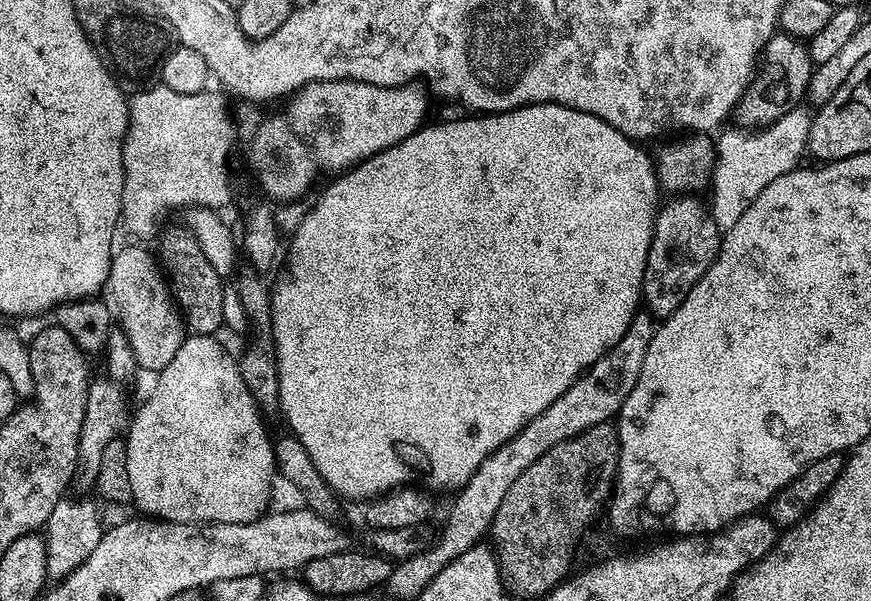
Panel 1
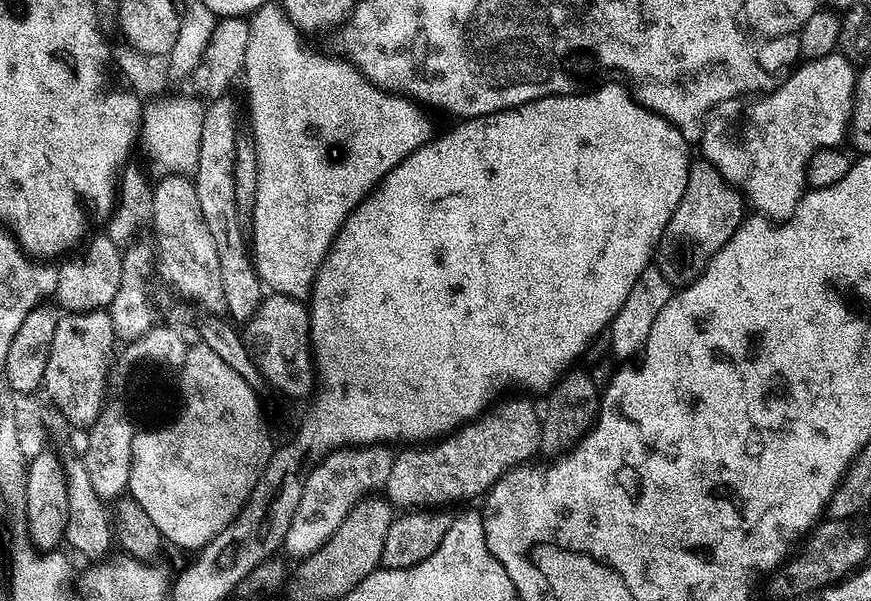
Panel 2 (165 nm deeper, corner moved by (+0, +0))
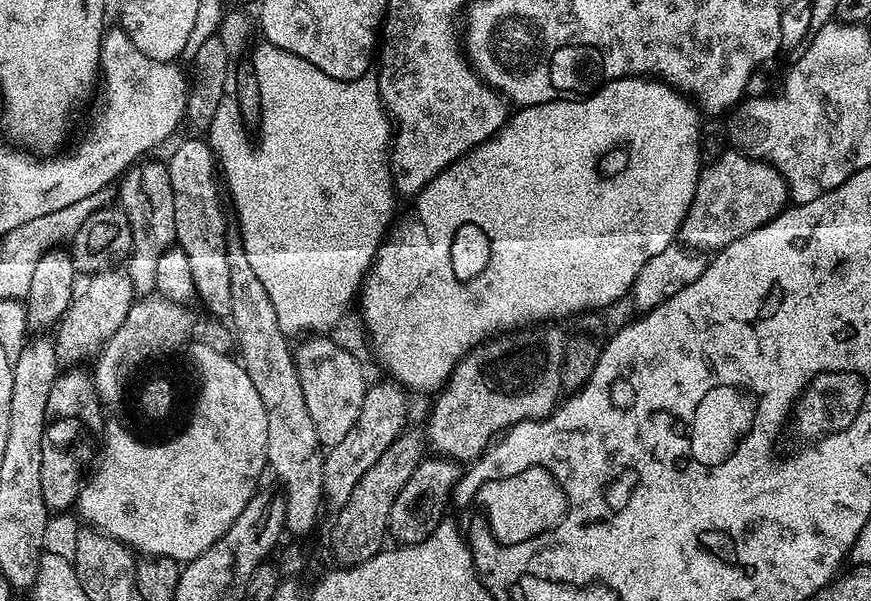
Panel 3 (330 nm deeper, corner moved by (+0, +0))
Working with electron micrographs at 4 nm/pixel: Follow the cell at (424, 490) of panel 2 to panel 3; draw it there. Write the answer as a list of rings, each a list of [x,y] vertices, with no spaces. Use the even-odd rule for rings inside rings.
[[[556,322],[517,328],[493,336],[467,352],[456,363],[452,377],[439,389],[435,397],[437,400],[432,404],[432,413],[428,416],[428,424],[426,423],[426,440],[431,451],[441,456],[449,456],[452,460],[475,462],[488,451],[497,437],[507,433],[516,424],[522,424],[525,420],[544,420],[552,415],[561,399],[560,379],[566,350],[566,332],[560,328],[563,327]]]

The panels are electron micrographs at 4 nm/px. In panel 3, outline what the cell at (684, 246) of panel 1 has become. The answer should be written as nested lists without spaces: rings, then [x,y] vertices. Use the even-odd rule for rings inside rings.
[[[727,150],[717,158],[713,164],[705,163],[700,170],[700,177],[694,190],[694,198],[690,202],[690,210],[680,227],[679,243],[685,248],[694,248],[705,254],[715,253],[717,250],[750,234],[750,230],[758,230],[766,222],[770,222],[777,214],[789,207],[790,197],[788,184],[764,160],[756,160],[752,156],[745,156],[739,150]]]

